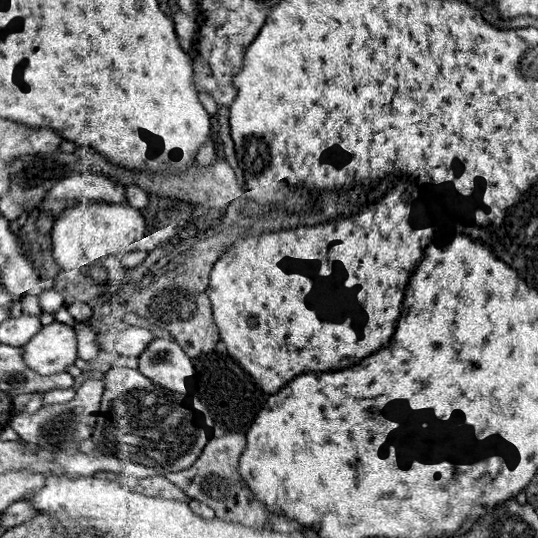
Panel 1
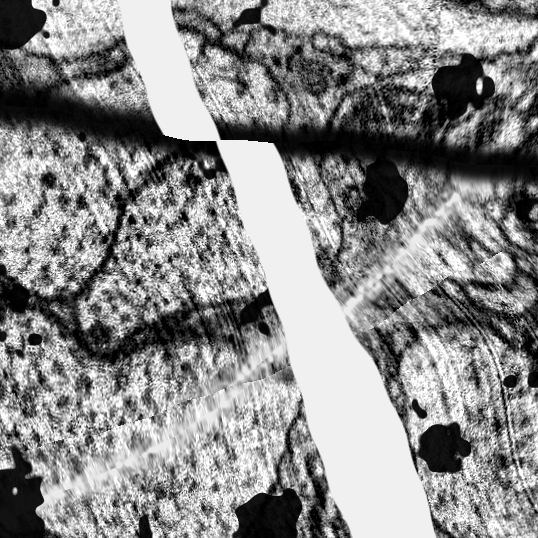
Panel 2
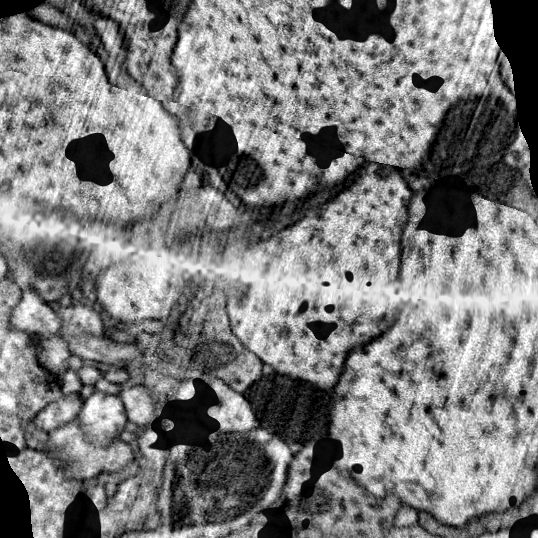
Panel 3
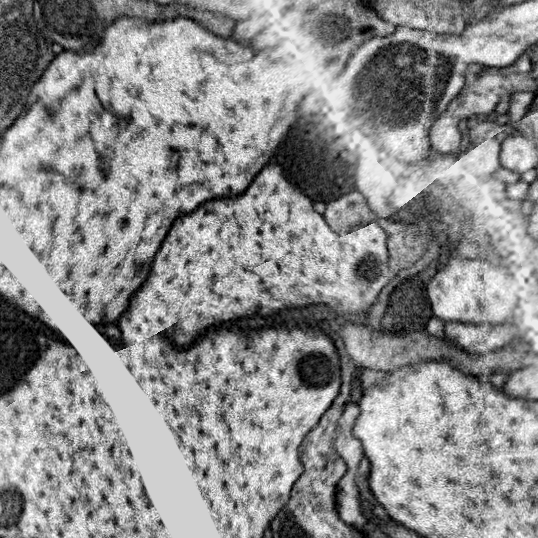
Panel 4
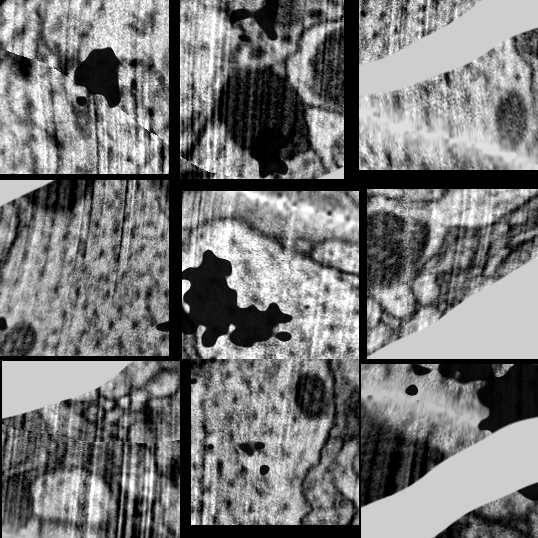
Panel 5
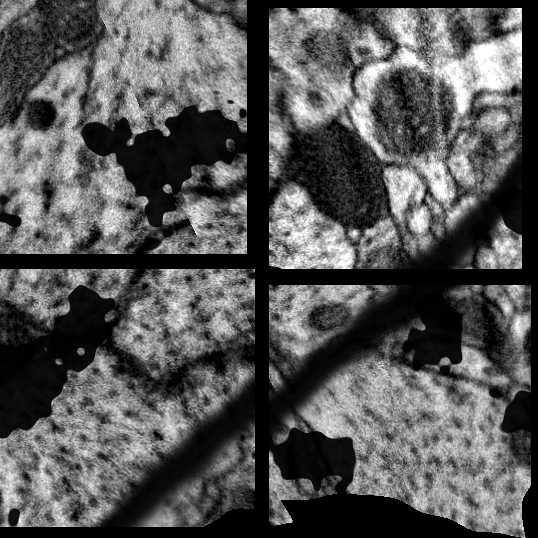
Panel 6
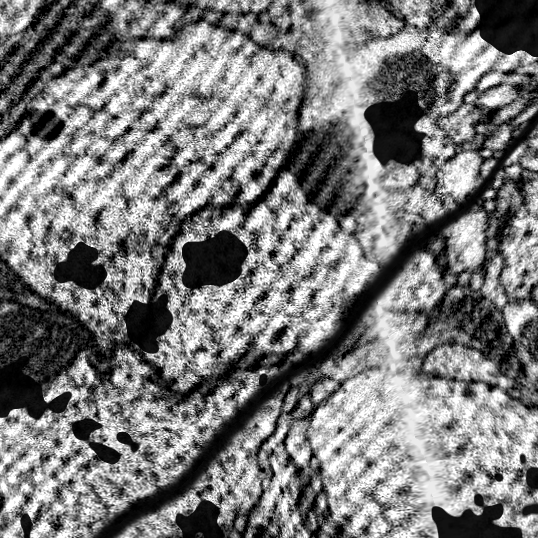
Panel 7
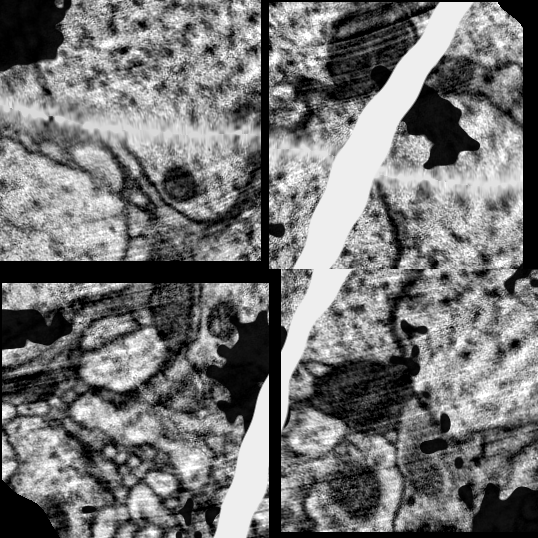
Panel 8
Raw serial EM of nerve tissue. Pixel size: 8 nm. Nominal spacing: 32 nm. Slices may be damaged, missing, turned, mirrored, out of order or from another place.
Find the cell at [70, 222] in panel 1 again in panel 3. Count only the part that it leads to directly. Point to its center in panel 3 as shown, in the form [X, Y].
[145, 290]

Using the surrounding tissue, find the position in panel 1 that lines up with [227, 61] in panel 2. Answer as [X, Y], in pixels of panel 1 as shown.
[297, 507]

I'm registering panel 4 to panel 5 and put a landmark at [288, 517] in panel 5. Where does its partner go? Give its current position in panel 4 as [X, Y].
[281, 483]

